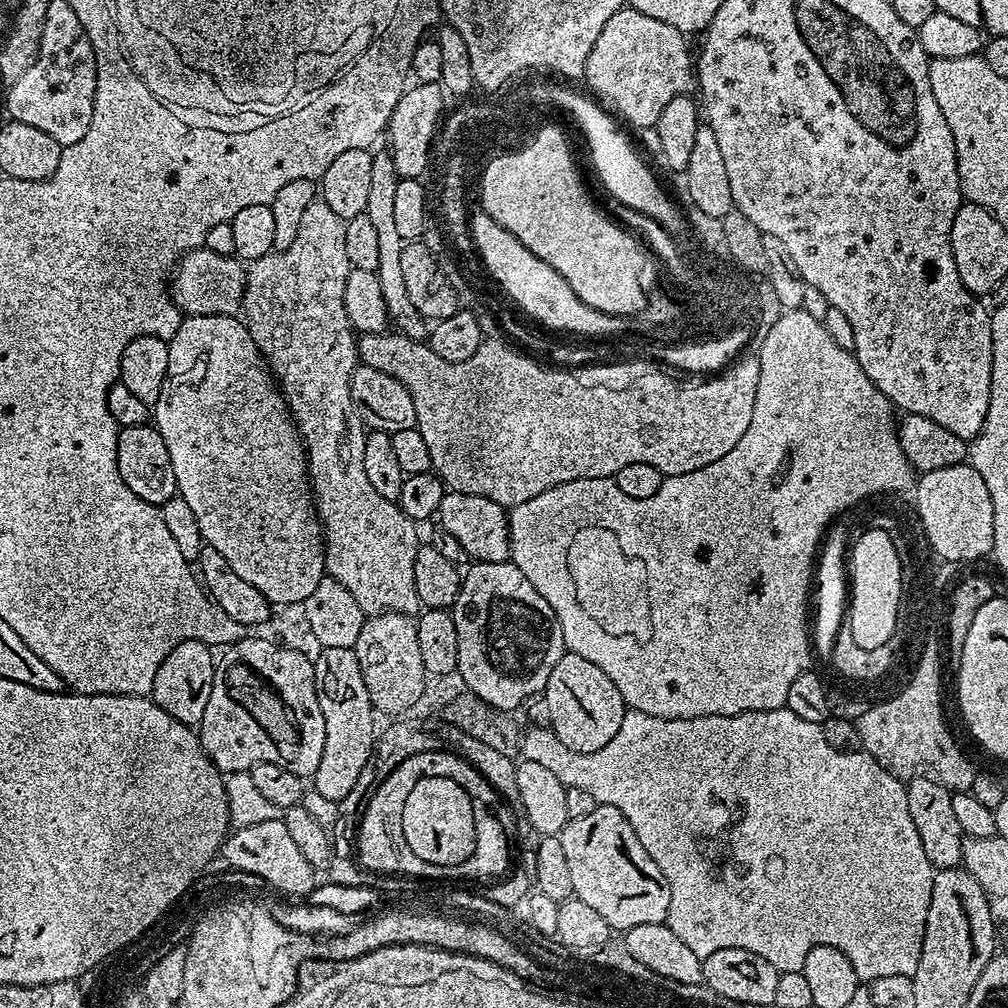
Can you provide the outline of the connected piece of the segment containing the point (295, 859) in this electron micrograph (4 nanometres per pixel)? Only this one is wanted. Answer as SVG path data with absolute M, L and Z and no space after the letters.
M283 819L274 821L255 823L254 826L246 826L245 829L235 829L231 833L230 843L228 848L228 860L233 869L241 872L250 872L260 879L264 879L267 887L274 890L277 888L280 892L285 892L285 897L288 898L307 898L313 888L318 884L318 872L312 868L311 864L307 862L306 858L302 856L302 851L298 850L293 839L290 838L290 833L284 825Z

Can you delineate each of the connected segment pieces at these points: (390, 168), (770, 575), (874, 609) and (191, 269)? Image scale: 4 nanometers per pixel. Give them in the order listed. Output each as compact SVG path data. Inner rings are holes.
M387 150L378 151L372 158L372 177L370 177L370 195L366 202L364 213L370 218L370 223L376 227L378 237L378 270L376 277L382 286L382 298L386 298L388 319L404 335L414 340L423 341L426 336L426 321L414 310L414 302L410 302L410 293L406 290L406 281L402 275L402 250L405 241L398 234L394 218L394 198L398 191L398 182L402 179L398 170L394 170L392 154Z
M793 308L784 310L776 321L767 325L766 330L768 333L765 334L764 341L760 344L760 352L758 351L760 373L758 374L758 394L754 398L754 415L750 418L750 426L746 426L746 434L742 434L742 439L730 451L722 454L722 458L712 460L710 466L702 466L702 470L694 470L690 474L666 476L658 494L654 494L654 498L642 498L641 500L626 498L626 494L622 494L622 490L618 490L615 479L610 476L606 478L578 478L574 482L562 482L562 486L542 490L542 494L530 498L530 502L522 502L508 512L511 563L516 564L518 570L522 570L522 574L526 574L530 586L534 586L534 590L538 590L538 594L542 594L542 598L546 598L546 602L550 602L550 610L554 610L554 614L558 618L558 626L562 626L565 649L594 662L594 666L598 666L598 670L602 670L602 674L606 674L606 678L610 678L610 682L614 682L614 686L618 686L618 694L622 694L625 705L633 712L650 714L654 718L666 718L667 720L686 720L703 716L733 716L747 712L769 712L785 707L788 703L790 685L798 679L798 674L809 671L813 667L814 640L810 635L810 589L814 584L812 559L816 556L816 547L822 544L833 523L831 520L839 512L854 507L859 500L864 500L867 496L876 496L879 492L904 492L907 488L909 491L913 487L914 469L900 445L898 416L894 411L894 405L886 398L886 394L882 394L882 390L878 390L878 386L874 386L874 382L870 382L870 378L866 378L866 370L862 370L862 366L858 366L855 355L842 350L842 346L838 346L838 342L834 342L834 338L830 338L830 334L826 334L823 320L810 318L810 314L806 314L803 308Z
M868 526L868 529L857 538L852 544L852 553L848 556L848 576L847 579L850 581L850 603L846 608L846 622L850 626L850 633L853 634L853 640L862 648L862 650L874 650L875 647L882 646L884 643L890 641L890 636L894 634L895 622L898 618L899 604L901 589L903 586L903 570L900 568L900 560L898 556L898 550L894 548L894 544L891 538L886 534L885 530L878 529L873 526Z
M203 246L194 248L180 257L170 276L172 302L184 316L223 316L241 311L244 299L246 268L235 255L214 254Z

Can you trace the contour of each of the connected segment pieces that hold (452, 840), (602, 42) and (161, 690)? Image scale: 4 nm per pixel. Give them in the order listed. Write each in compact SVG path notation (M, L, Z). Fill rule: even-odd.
M421 776L403 807L403 833L410 850L426 862L443 867L464 862L475 846L478 823L475 807L473 799L458 782L444 777Z
M622 7L602 26L602 34L598 34L598 42L594 42L594 50L590 50L590 58L586 58L586 70L583 79L593 88L597 97L605 96L612 103L611 111L625 125L633 124L636 130L654 128L662 109L672 99L685 95L688 87L694 84L694 56L688 53L685 33L674 30L674 26L666 26L666 22L658 22L658 18L649 18L638 10Z
M187 640L178 642L178 646L174 646L174 650L170 650L166 658L162 658L158 674L154 674L150 698L158 706L162 706L162 710L166 710L170 718L189 726L199 725L202 714L206 711L206 702L210 702L210 690L216 673L212 652L213 649L207 644Z

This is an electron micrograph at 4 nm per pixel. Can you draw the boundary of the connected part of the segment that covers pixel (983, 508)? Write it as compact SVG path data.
M965 462L958 466L945 466L942 470L930 470L923 473L915 481L916 507L914 512L919 516L925 528L926 538L933 553L942 558L950 556L974 556L977 561L983 561L992 551L994 542L994 506L988 502L986 482L982 482L982 474Z

